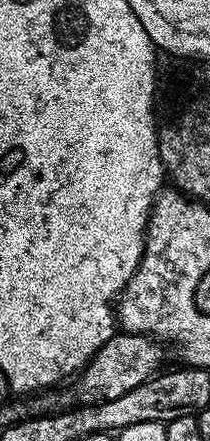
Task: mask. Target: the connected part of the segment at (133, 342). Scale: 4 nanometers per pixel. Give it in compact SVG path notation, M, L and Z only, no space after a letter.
M114 333L81 368L75 379L77 391L81 395L86 395L89 398L86 400L89 401L123 397L123 393L131 393L135 385L143 385L143 381L153 378L162 370L164 350L166 351L166 348L158 340L150 339L148 335Z

